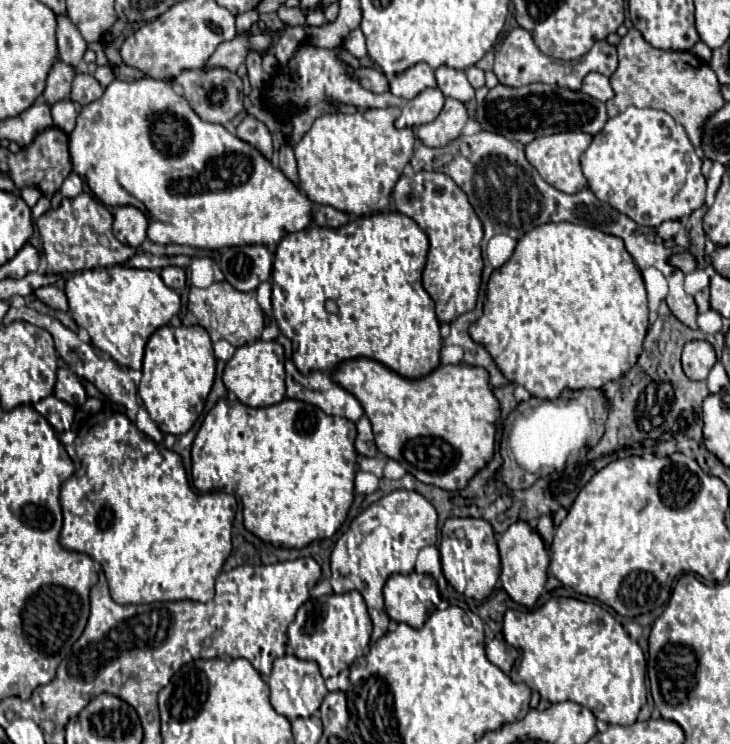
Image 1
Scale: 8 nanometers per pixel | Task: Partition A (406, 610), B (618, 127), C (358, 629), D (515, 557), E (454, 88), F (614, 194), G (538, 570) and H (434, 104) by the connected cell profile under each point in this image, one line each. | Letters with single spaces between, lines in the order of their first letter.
A
B F
C
D G
E
H

